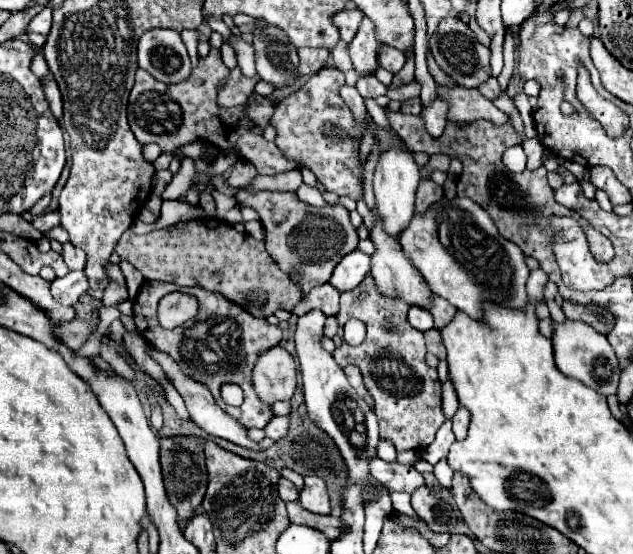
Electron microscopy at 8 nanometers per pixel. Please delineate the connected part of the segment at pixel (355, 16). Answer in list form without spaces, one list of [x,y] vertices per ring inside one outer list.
[[[359,9],[341,11],[341,13],[337,13],[337,15],[333,17],[335,25],[337,25],[339,31],[341,31],[341,39],[343,39],[345,43],[351,43],[351,41],[353,41],[355,33],[357,33],[357,29],[359,29],[361,19],[363,19],[363,13],[361,13]]]

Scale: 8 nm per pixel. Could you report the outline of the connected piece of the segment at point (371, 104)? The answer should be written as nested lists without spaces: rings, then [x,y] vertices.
[[[365,98],[364,104],[368,114],[371,115],[372,119],[377,125],[379,125],[379,127],[393,131],[389,125],[385,109],[383,107],[379,106],[372,98]]]

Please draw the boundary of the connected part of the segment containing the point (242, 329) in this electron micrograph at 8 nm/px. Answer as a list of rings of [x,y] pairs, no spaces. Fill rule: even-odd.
[[[145,281],[141,285],[141,291],[137,293],[137,299],[133,303],[133,319],[137,325],[139,333],[151,347],[171,355],[179,365],[185,375],[191,379],[197,379],[199,383],[205,383],[209,387],[211,395],[215,397],[217,405],[229,413],[233,419],[243,423],[247,429],[257,427],[263,429],[271,419],[273,419],[273,409],[271,405],[261,403],[257,393],[253,391],[253,381],[251,381],[251,371],[257,363],[257,355],[261,351],[267,351],[269,347],[279,345],[281,341],[281,329],[275,325],[269,325],[265,319],[257,319],[243,311],[239,305],[223,299],[221,295],[203,291],[203,289],[183,289],[183,293],[195,297],[199,301],[199,313],[197,313],[197,323],[185,323],[183,327],[175,327],[171,331],[163,329],[157,323],[157,303],[163,295],[171,291],[179,291],[181,287],[173,283],[163,283],[163,281]],[[223,383],[237,383],[245,391],[245,403],[241,407],[229,407],[221,399],[221,385]]]

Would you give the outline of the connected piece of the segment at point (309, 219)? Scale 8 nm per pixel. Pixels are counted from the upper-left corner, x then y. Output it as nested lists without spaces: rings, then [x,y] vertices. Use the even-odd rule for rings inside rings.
[[[239,191],[237,195],[241,207],[253,207],[261,223],[267,231],[267,251],[275,259],[275,263],[291,273],[293,269],[301,269],[299,287],[303,295],[307,295],[313,287],[323,285],[329,275],[333,273],[333,267],[351,251],[357,249],[359,237],[355,227],[349,221],[349,211],[341,205],[333,207],[311,207],[307,203],[301,203],[295,193],[247,193]]]

